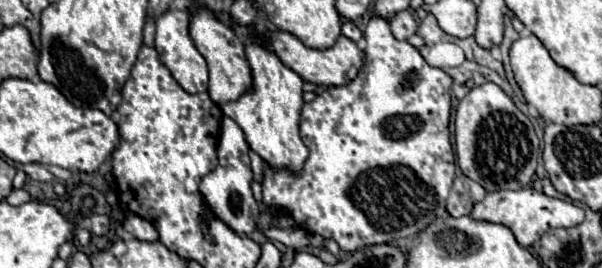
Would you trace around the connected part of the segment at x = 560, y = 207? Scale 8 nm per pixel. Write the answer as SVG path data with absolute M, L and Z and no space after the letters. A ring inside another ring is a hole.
M520 188L520 190L496 190L496 192L488 192L486 198L482 202L476 202L474 210L472 210L472 218L474 220L486 220L486 222L496 222L502 224L506 228L512 230L512 234L516 236L516 242L524 248L532 246L546 230L550 228L568 228L568 226L576 226L584 220L584 210L562 202L558 198L550 198L542 192L536 192L534 188Z

